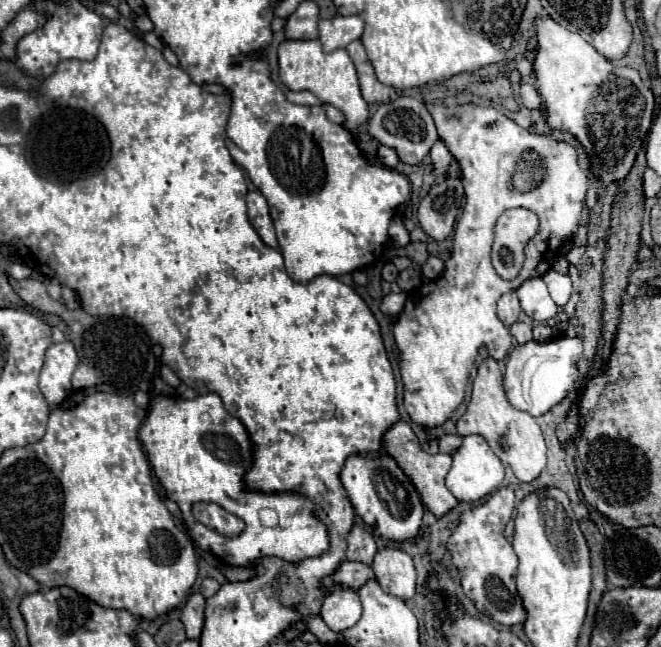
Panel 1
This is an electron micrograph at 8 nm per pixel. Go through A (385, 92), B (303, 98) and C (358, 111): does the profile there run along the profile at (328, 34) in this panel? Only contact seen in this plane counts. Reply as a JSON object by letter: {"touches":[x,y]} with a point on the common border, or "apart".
{"A":{"touches":[351,42]},"B":"apart","C":{"touches":[328,52]}}

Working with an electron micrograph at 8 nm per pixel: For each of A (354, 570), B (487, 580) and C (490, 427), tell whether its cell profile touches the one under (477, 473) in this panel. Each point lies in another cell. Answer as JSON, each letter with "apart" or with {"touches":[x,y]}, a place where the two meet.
{"A":"apart","B":{"touches":[488,495]},"C":{"touches":[490,447]}}

